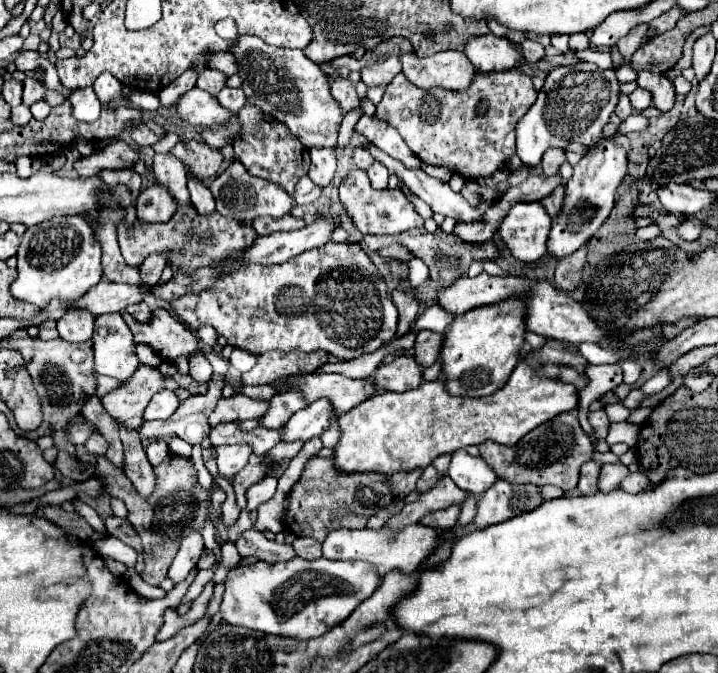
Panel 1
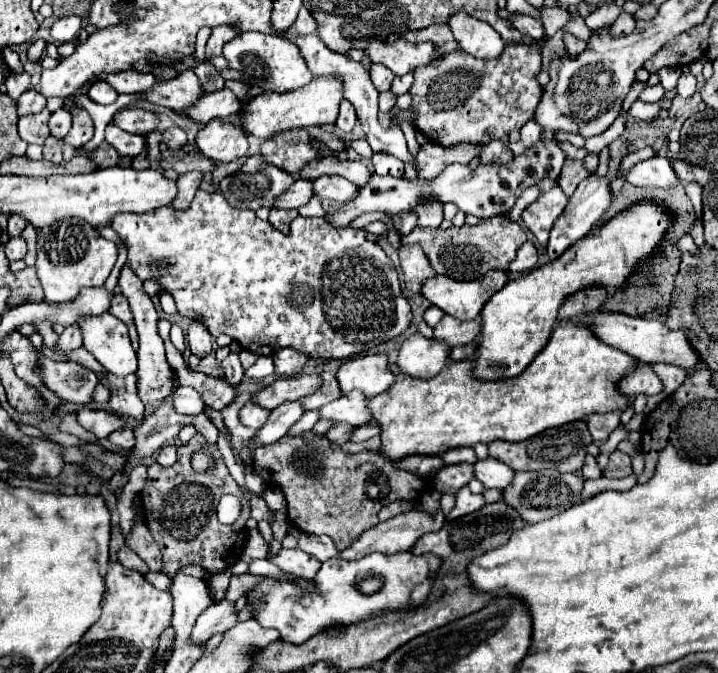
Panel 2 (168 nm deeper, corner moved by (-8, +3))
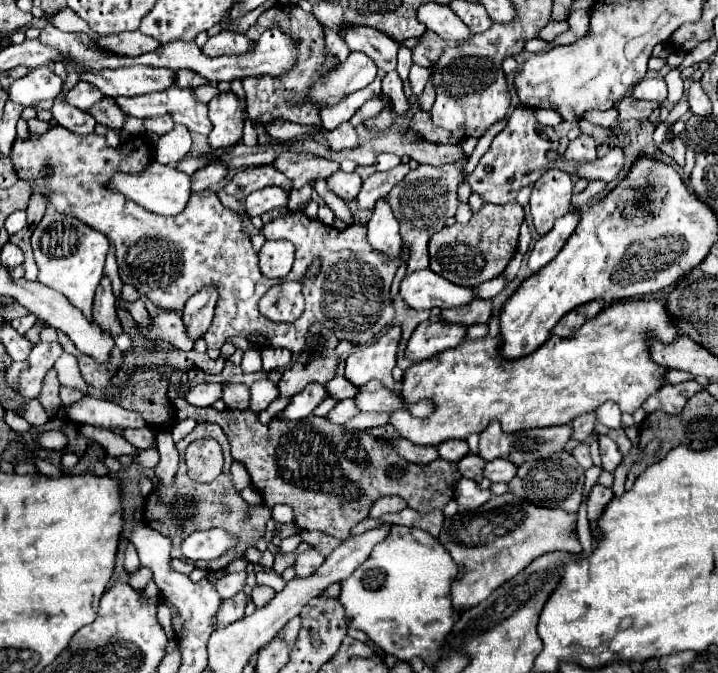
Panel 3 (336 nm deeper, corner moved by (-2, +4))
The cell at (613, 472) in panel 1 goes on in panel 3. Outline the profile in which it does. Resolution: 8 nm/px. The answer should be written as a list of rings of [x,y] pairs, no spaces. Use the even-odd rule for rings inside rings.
[[[599,436],[599,450],[601,450],[601,460],[603,460],[603,470],[615,472],[615,468],[619,466],[623,458],[617,444],[609,436]]]

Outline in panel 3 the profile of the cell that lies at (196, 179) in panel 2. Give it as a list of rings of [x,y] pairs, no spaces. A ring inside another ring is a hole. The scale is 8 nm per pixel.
[[[223,162],[207,164],[191,176],[191,190],[201,192],[201,190],[207,190],[207,188],[215,188],[225,178],[225,174],[227,174],[227,168],[223,166]]]

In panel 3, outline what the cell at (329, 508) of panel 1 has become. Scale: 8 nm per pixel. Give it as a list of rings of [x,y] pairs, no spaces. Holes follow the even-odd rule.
[[[181,398],[173,400],[175,412],[187,412],[191,418],[197,422],[215,422],[219,424],[229,442],[231,442],[231,456],[239,462],[245,464],[251,484],[261,492],[265,506],[275,506],[275,504],[287,504],[295,512],[295,524],[303,526],[303,530],[321,530],[333,538],[345,540],[351,534],[351,528],[365,520],[369,516],[369,510],[373,502],[381,496],[397,494],[405,498],[405,502],[411,508],[417,508],[419,512],[433,510],[433,508],[443,508],[451,498],[455,484],[461,480],[459,472],[455,470],[457,462],[447,462],[437,458],[435,462],[427,466],[419,466],[407,460],[401,460],[389,446],[379,442],[377,438],[369,436],[367,432],[343,432],[343,426],[331,424],[327,418],[305,418],[303,422],[277,422],[273,418],[267,426],[259,424],[257,414],[251,410],[223,410],[217,412],[215,408],[195,408],[187,406]]]

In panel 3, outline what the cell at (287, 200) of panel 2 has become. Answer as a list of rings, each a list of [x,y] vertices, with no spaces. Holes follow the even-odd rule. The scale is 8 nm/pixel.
[[[271,186],[271,188],[263,188],[257,190],[255,194],[249,194],[245,198],[245,210],[251,216],[261,216],[273,208],[283,208],[287,206],[289,200],[289,192],[279,188],[279,186]]]

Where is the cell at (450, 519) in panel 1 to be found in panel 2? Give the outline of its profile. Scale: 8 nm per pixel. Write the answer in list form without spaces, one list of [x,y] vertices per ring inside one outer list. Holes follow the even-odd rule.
[[[467,485],[461,487],[455,497],[457,497],[457,505],[455,505],[455,509],[449,513],[449,519],[457,519],[457,517],[463,517],[463,515],[467,515],[467,513],[479,511],[479,509],[485,505],[485,497],[483,497],[483,495],[473,495]]]

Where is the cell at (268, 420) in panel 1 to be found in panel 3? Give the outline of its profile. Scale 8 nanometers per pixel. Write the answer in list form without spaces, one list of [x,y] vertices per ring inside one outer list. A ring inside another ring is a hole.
[[[339,364],[337,368],[337,374],[335,378],[331,378],[327,384],[325,384],[327,392],[329,392],[329,398],[335,398],[335,400],[343,400],[343,398],[353,398],[355,396],[355,386],[351,386],[345,378],[343,378],[343,364]]]

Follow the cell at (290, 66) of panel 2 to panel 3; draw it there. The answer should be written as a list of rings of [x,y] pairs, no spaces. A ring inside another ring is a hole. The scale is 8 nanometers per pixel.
[[[219,32],[217,36],[209,38],[207,44],[201,48],[207,56],[243,56],[255,48],[255,42],[237,32]]]

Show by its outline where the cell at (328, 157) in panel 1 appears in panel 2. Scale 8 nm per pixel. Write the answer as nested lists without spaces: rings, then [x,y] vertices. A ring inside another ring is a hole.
[[[321,177],[313,183],[313,193],[321,199],[329,199],[329,201],[337,201],[337,203],[347,203],[355,197],[355,193],[359,191],[359,187],[355,183],[349,183],[343,177]]]

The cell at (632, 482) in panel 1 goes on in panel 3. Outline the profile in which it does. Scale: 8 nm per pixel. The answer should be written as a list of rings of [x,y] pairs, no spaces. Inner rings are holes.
[[[595,484],[593,490],[589,492],[585,504],[587,504],[587,514],[589,514],[589,520],[593,522],[595,518],[599,518],[603,506],[607,506],[607,502],[613,498],[613,490],[611,488],[605,488],[601,484]]]

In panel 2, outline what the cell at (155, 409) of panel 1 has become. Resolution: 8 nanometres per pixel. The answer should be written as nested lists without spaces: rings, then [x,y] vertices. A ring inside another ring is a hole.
[[[179,387],[173,393],[173,407],[175,407],[177,413],[197,415],[197,413],[203,413],[205,403],[203,403],[201,395],[193,387]]]

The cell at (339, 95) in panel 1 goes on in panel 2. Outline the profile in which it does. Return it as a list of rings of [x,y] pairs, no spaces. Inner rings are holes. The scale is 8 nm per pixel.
[[[341,101],[341,111],[339,111],[339,117],[337,117],[337,127],[339,127],[339,131],[343,131],[343,133],[351,133],[353,131],[353,127],[355,127],[355,123],[357,123],[357,115],[355,115],[355,109],[353,109],[353,105],[349,103],[349,101]]]

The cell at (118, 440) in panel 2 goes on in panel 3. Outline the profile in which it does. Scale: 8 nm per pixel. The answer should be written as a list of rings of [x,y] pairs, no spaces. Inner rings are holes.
[[[143,428],[143,430],[123,430],[123,438],[133,444],[137,450],[145,450],[145,448],[151,448],[153,446],[153,438],[155,438],[155,432],[149,430],[149,428]]]

